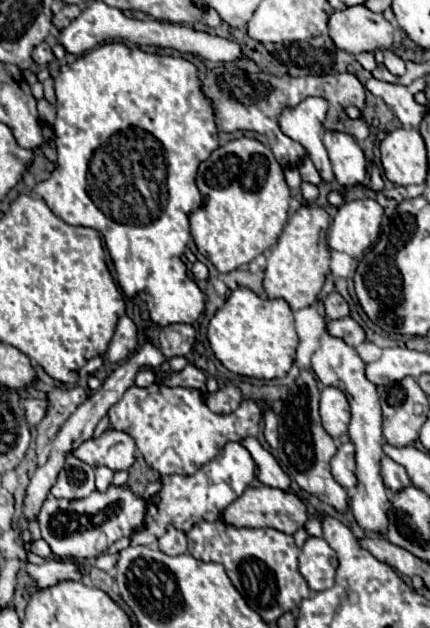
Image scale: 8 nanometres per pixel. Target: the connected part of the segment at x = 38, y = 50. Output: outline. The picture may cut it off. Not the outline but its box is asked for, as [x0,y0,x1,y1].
[32,43,54,66]

